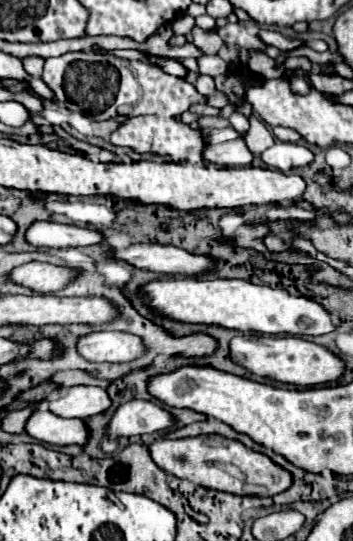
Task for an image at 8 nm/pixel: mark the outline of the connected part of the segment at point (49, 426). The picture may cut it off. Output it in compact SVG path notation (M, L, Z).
M42 402L40 408L32 414L32 418L26 424L26 432L36 440L54 446L68 446L68 444L84 446L90 436L86 420L58 418L48 410L46 402Z

